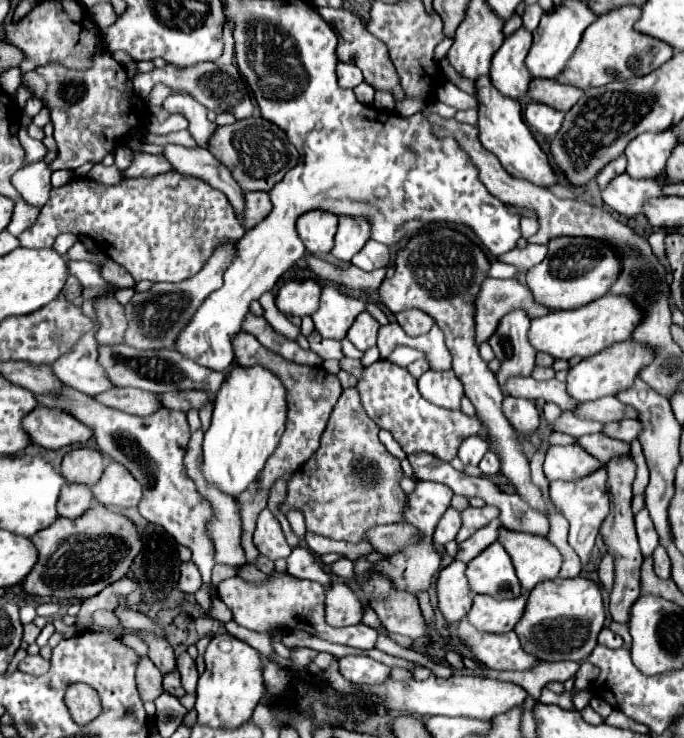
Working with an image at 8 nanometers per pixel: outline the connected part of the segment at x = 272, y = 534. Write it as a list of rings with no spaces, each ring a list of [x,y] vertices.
[[[264,508],[258,516],[258,524],[254,530],[254,546],[258,548],[260,554],[264,554],[270,560],[288,558],[292,552],[292,548],[284,538],[280,522],[268,508]]]

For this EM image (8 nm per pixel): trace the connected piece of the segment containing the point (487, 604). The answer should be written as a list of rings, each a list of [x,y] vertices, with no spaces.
[[[476,594],[466,620],[480,632],[510,632],[514,624],[522,618],[524,606],[524,596],[498,602],[490,596]]]

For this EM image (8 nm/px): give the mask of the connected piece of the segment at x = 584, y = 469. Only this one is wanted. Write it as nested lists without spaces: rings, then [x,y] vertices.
[[[578,444],[552,446],[544,460],[544,474],[548,480],[580,480],[598,468],[606,468],[600,460],[594,460]]]

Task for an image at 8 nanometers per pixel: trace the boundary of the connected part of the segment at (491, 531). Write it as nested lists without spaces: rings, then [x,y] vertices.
[[[494,520],[488,526],[480,528],[476,534],[472,534],[466,542],[458,544],[458,556],[454,560],[462,560],[464,564],[474,560],[484,548],[488,548],[492,542],[496,542],[498,528],[500,528],[500,520]]]

